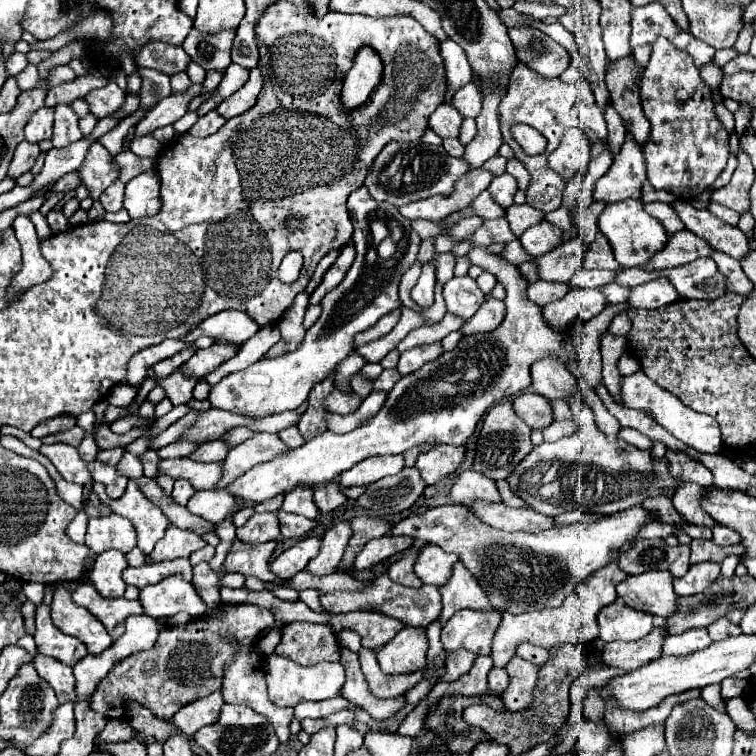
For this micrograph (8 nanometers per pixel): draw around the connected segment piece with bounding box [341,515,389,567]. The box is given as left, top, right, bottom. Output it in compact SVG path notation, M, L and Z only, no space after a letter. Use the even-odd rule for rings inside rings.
M369 515L355 517L355 519L351 521L351 527L353 527L353 535L351 535L351 539L349 539L349 547L345 549L341 567L353 563L353 559L357 557L357 551L361 551L361 547L365 547L365 543L367 543L369 539L383 537L383 535L389 531L389 525L387 525L383 519L379 519L379 517L369 517Z

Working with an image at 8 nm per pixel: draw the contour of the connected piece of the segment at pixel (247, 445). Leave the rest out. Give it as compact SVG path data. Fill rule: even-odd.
M255 433L255 437L243 441L241 445L229 449L225 457L225 467L221 475L221 483L217 483L215 489L225 489L237 475L243 475L251 467L265 463L269 459L275 459L277 455L283 455L287 451L285 443L281 443L277 433Z

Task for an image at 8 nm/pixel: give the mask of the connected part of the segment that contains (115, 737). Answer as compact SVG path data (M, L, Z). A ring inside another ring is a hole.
M109 721L105 729L99 733L101 741L115 743L115 741L129 741L133 737L133 729L127 721Z

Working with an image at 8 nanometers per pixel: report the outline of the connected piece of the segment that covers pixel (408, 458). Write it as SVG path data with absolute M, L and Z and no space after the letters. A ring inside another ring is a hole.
M435 443L433 445L417 445L417 447L411 447L409 451L405 451L403 453L403 457L405 457L405 467L413 467L415 465L415 461L417 461L417 455L421 455L421 451L431 451L433 447L437 447Z

